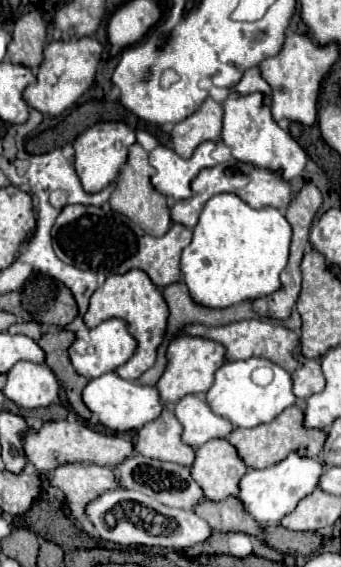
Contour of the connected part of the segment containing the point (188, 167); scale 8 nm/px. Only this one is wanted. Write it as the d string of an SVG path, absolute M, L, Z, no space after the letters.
M201 142L191 158L181 158L173 148L157 146L149 152L149 164L155 170L151 176L153 186L173 200L191 198L191 182L199 170L217 164L211 156L213 150L215 142Z

